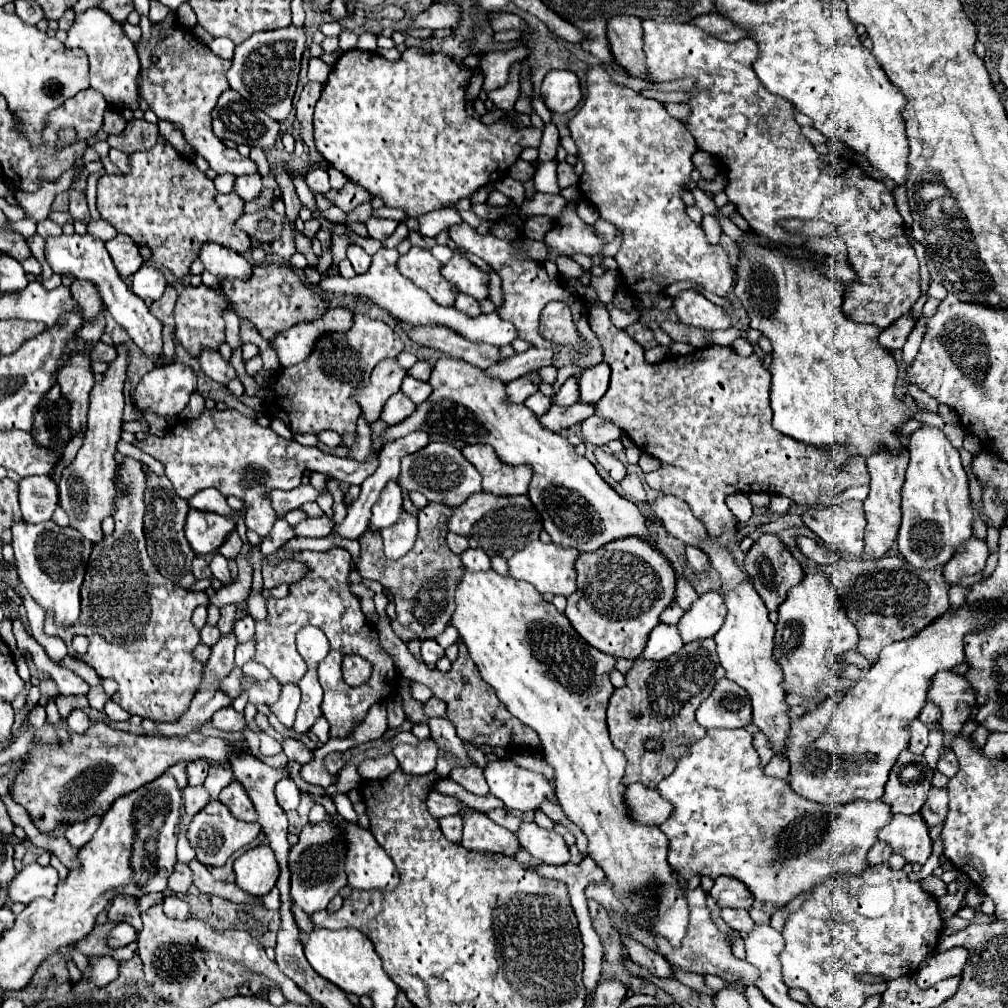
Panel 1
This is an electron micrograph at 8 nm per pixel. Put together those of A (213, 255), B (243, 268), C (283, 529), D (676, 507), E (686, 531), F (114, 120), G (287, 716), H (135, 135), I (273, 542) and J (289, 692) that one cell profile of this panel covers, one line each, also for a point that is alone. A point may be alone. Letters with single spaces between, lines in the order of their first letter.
A B
C I
D E
F
G J
H

